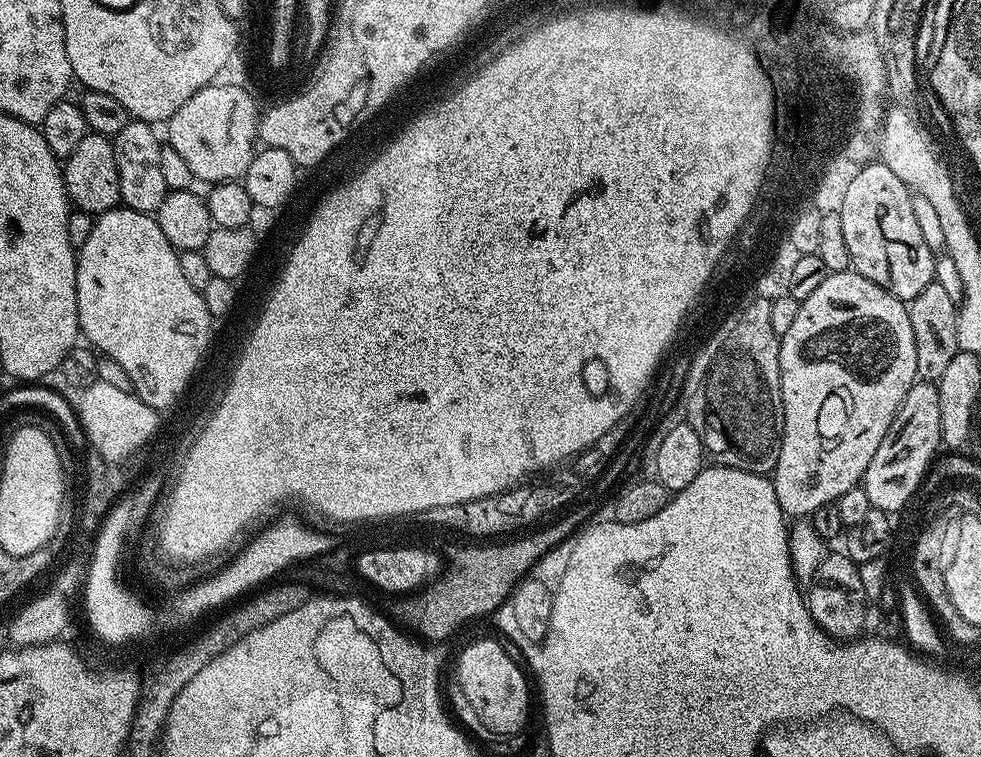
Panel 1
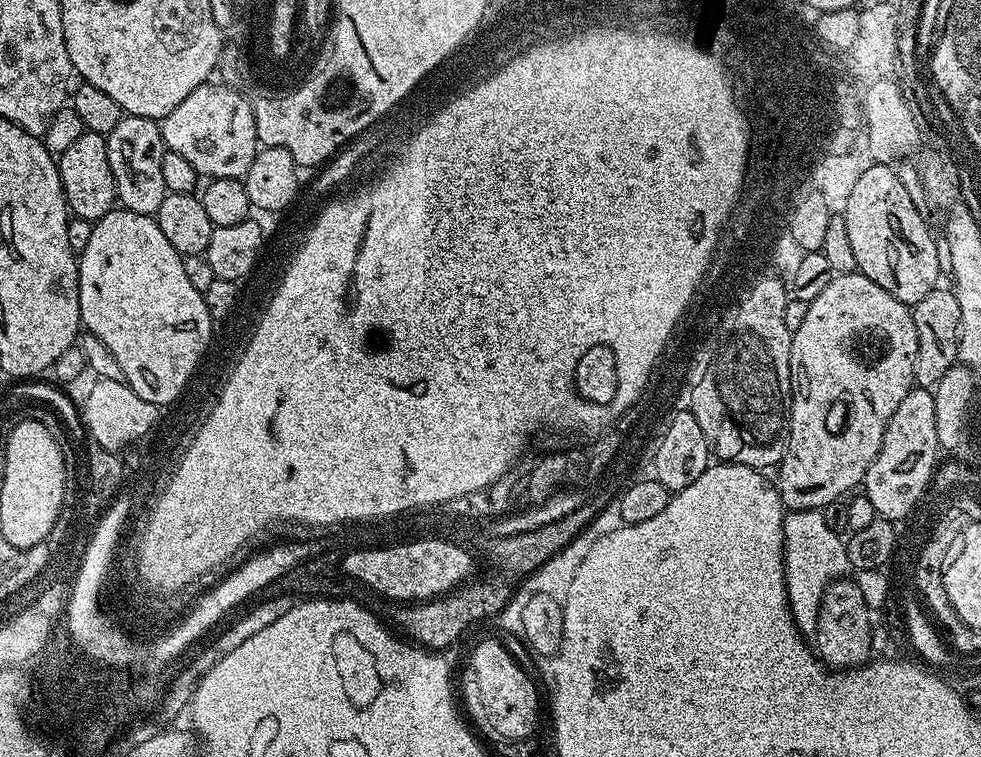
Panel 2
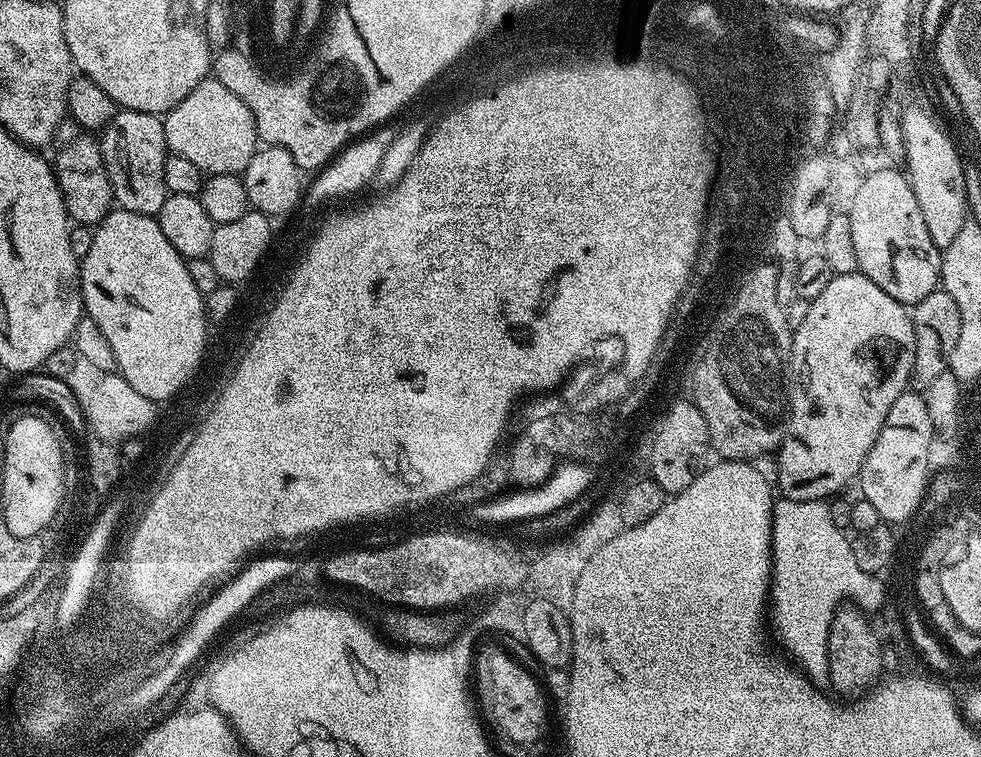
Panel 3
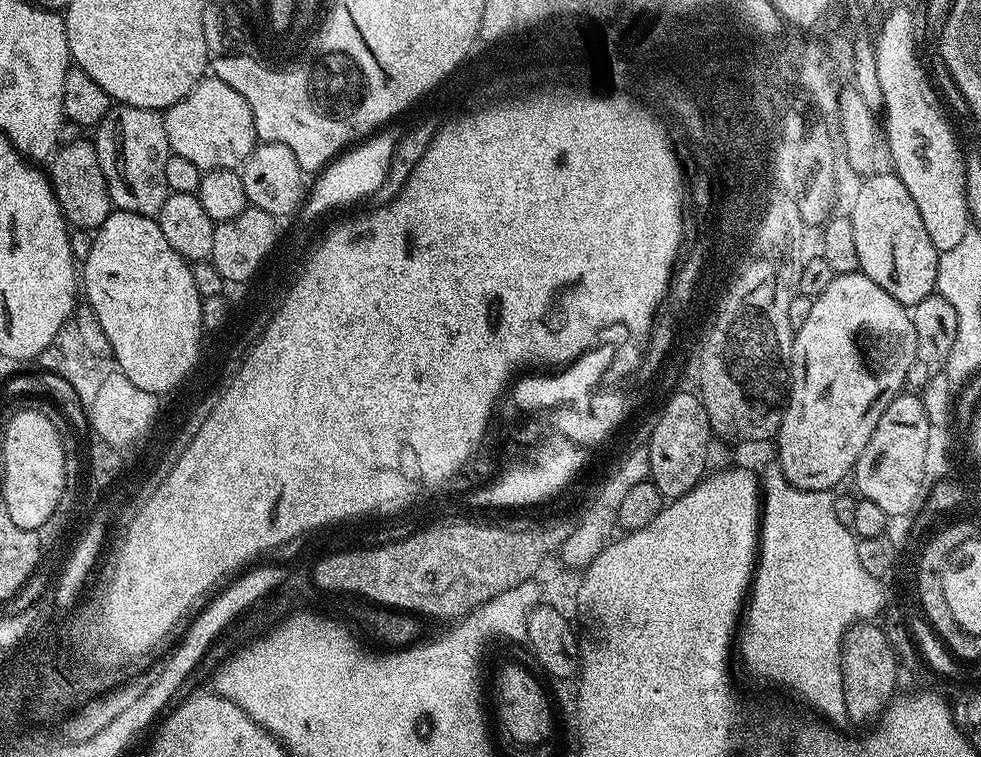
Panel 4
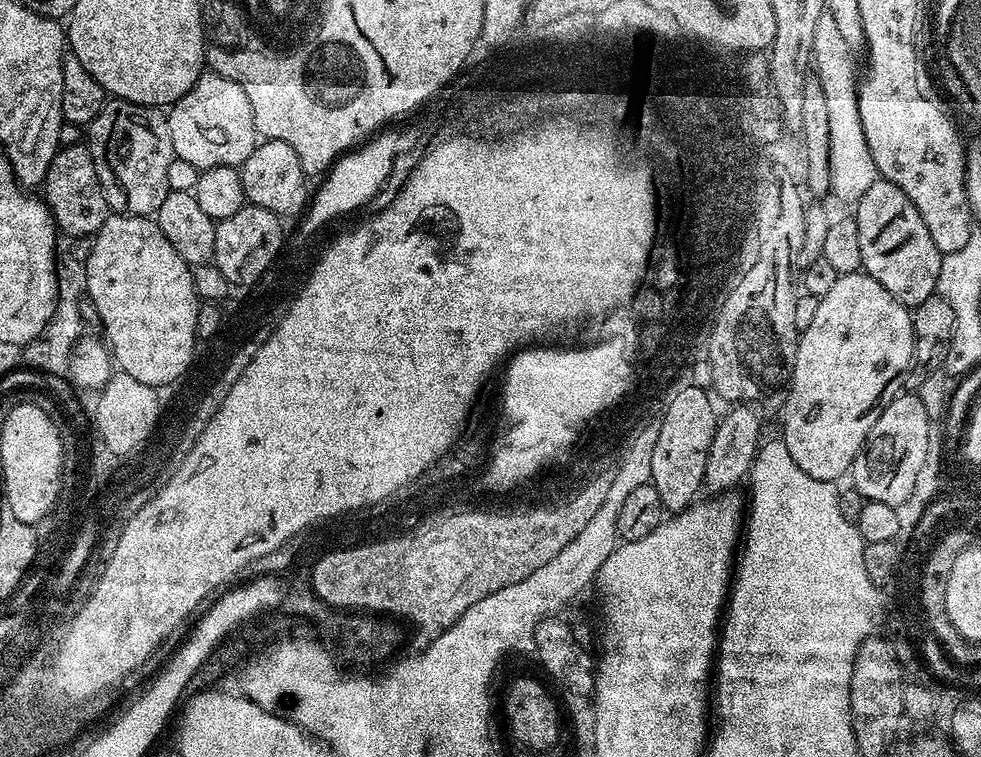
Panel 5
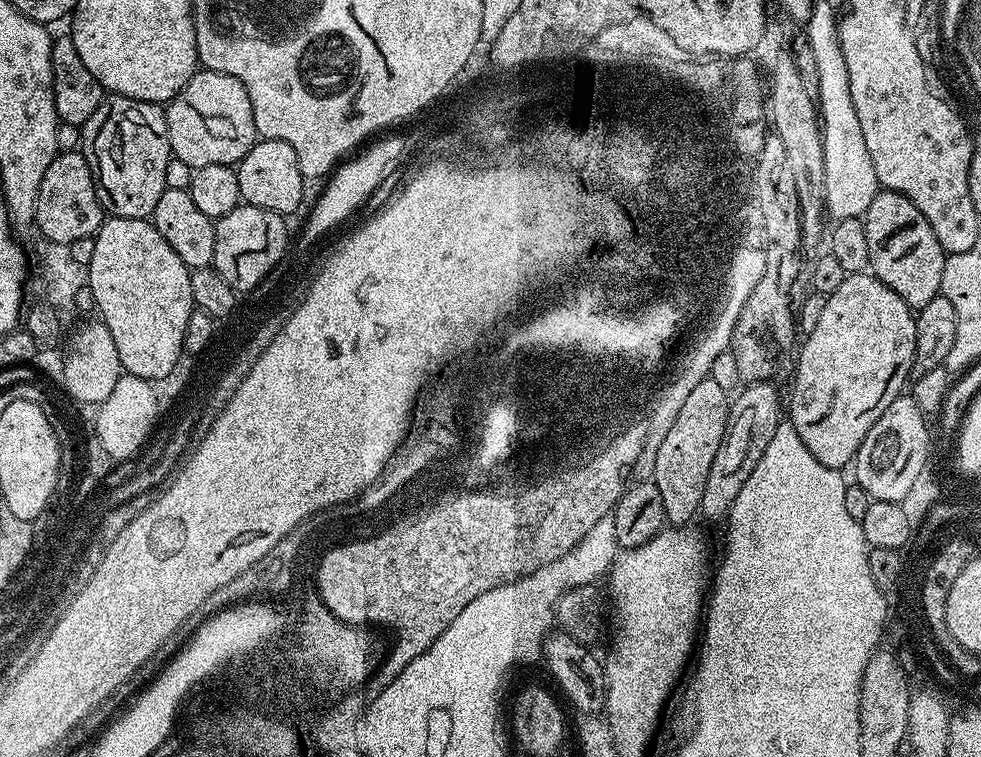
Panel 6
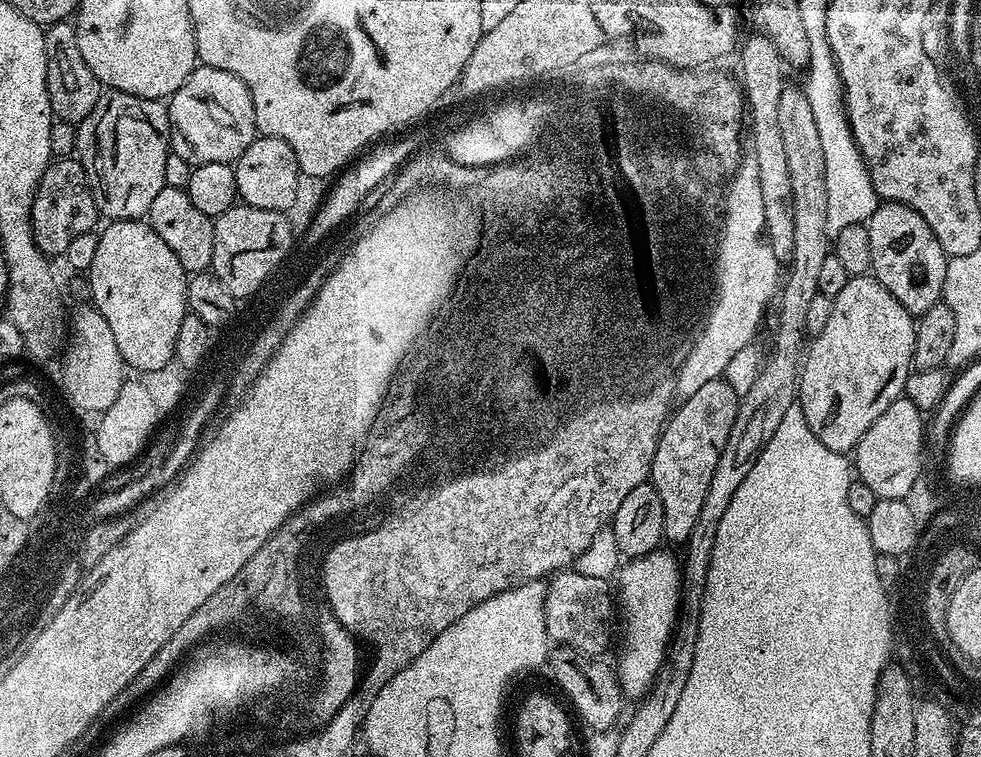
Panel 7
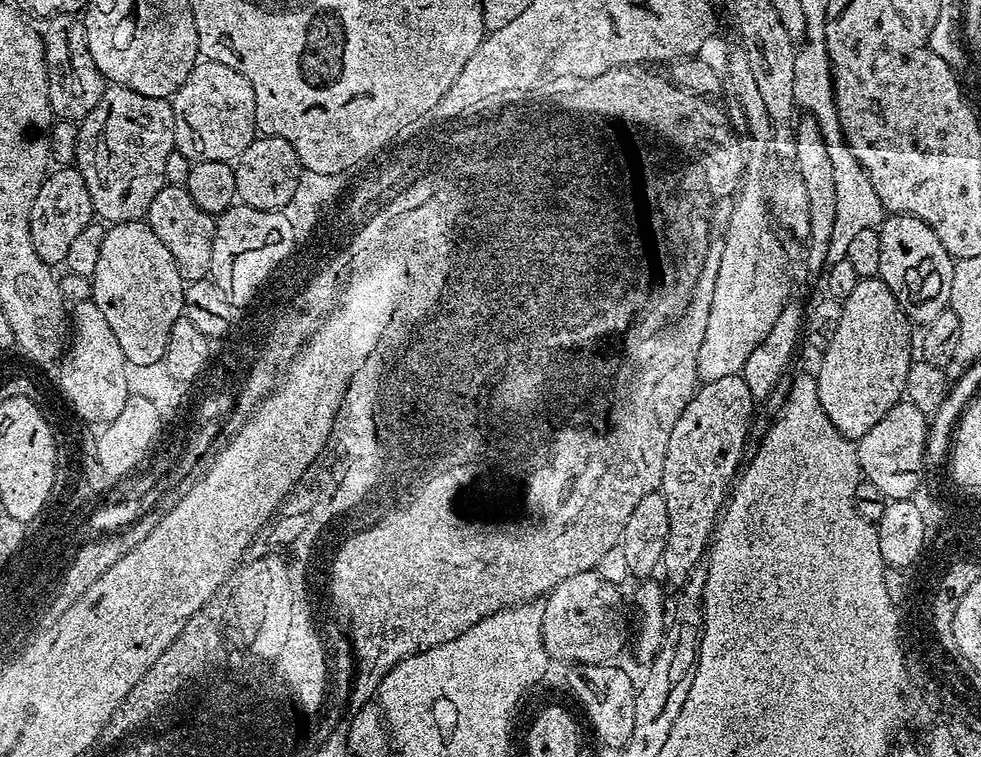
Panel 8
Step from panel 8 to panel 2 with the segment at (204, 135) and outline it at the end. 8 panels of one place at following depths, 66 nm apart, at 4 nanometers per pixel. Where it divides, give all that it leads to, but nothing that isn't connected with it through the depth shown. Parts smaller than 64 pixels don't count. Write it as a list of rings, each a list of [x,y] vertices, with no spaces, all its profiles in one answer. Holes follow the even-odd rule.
[[[221,82],[198,86],[179,106],[159,121],[160,133],[167,151],[182,154],[190,166],[204,178],[241,179],[252,171],[258,151],[256,119],[242,93]]]

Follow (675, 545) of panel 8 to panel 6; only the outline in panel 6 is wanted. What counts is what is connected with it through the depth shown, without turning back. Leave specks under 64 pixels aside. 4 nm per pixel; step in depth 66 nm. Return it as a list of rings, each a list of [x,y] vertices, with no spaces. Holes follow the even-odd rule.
[[[700,385],[693,397],[686,398],[682,410],[678,410],[678,418],[674,418],[674,426],[670,426],[670,430],[666,430],[666,438],[662,438],[651,481],[658,486],[658,494],[662,494],[664,518],[669,525],[687,525],[691,521],[688,519],[699,513],[702,490],[706,490],[706,477],[718,454],[718,446],[722,446],[724,405],[728,402],[729,393],[722,394],[720,386]]]

